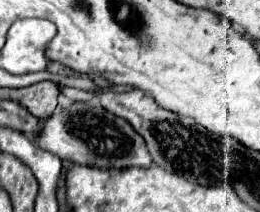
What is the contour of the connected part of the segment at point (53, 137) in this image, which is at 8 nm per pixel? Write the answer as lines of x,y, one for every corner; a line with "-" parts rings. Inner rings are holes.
75,101
69,107
57,107
55,113
41,121
41,137
33,137
39,149
45,149
63,161
97,167
97,169
121,169
121,167
151,167
151,155
143,137
125,121
103,109
101,105

